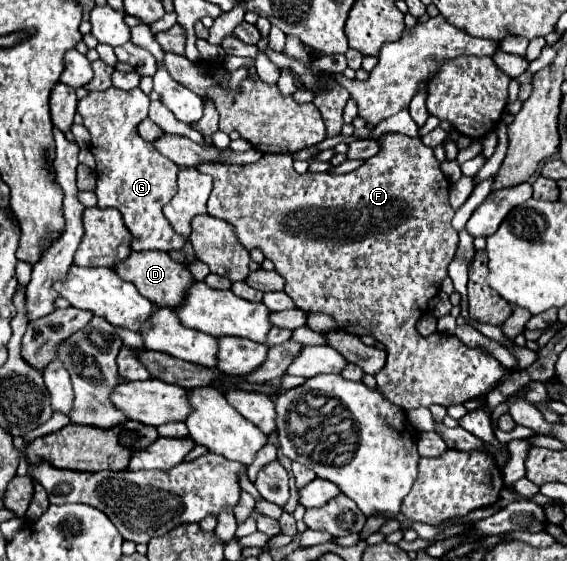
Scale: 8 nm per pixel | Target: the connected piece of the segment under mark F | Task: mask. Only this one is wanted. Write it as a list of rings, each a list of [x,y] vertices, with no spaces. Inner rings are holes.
[[[384,133],[378,137],[380,141],[380,153],[376,153],[376,157],[370,157],[368,161],[364,161],[362,167],[358,167],[352,173],[346,175],[330,175],[330,173],[304,173],[298,175],[292,167],[292,155],[284,153],[284,155],[272,155],[266,153],[260,161],[252,163],[252,165],[222,165],[222,163],[200,163],[196,169],[200,173],[208,173],[214,179],[214,189],[210,193],[208,199],[208,213],[212,217],[224,219],[228,223],[232,223],[236,227],[236,235],[240,239],[240,243],[250,251],[252,247],[260,247],[264,251],[264,255],[274,263],[274,271],[280,273],[286,279],[286,293],[292,297],[292,301],[296,303],[298,309],[302,309],[304,313],[324,313],[330,315],[336,323],[336,327],[340,331],[352,333],[352,335],[372,335],[376,341],[386,345],[387,360],[383,369],[376,374],[376,383],[378,389],[384,393],[384,397],[388,397],[392,403],[408,409],[414,407],[430,407],[434,403],[438,405],[460,405],[468,399],[480,397],[484,395],[488,389],[492,389],[494,383],[500,381],[500,377],[504,375],[502,365],[488,355],[482,349],[472,349],[466,347],[462,341],[458,341],[455,335],[436,332],[428,337],[422,337],[416,331],[416,323],[418,319],[426,313],[428,301],[440,291],[440,283],[444,277],[448,277],[448,265],[454,259],[456,247],[458,247],[458,235],[452,229],[450,221],[454,217],[454,209],[448,203],[448,189],[450,189],[450,181],[446,179],[446,175],[440,169],[440,163],[436,163],[438,159],[434,157],[434,151],[430,147],[426,147],[420,139],[412,139],[408,135],[402,133]]]

